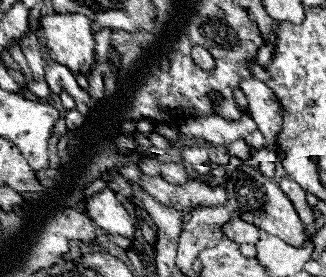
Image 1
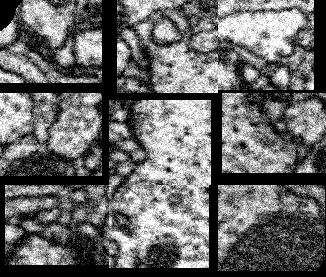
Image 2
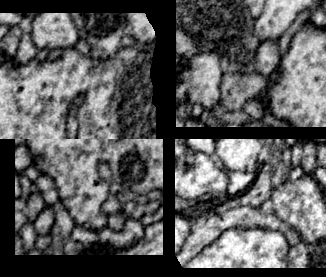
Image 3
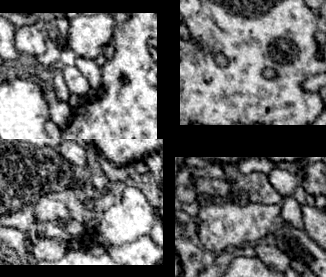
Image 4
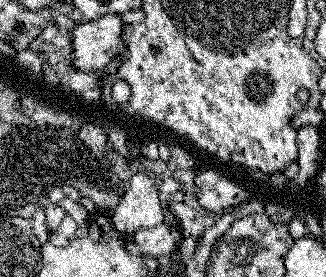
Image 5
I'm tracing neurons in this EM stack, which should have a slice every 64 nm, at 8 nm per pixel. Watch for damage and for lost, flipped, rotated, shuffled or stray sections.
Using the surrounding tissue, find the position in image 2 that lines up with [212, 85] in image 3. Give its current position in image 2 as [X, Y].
[153, 7]

